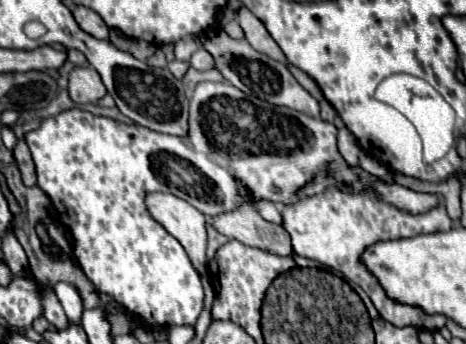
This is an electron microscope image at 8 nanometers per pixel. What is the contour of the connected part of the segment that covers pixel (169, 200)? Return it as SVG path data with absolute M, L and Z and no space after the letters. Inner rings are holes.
M164 192L148 194L146 208L186 248L199 274L209 275L206 216L190 206L186 200Z

